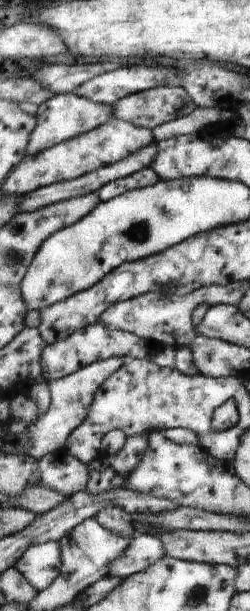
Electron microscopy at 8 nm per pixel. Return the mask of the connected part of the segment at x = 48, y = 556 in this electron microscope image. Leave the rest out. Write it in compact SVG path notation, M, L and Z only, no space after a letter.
M48 541L29 548L17 567L42 592L50 588L62 568L62 547L58 541Z

